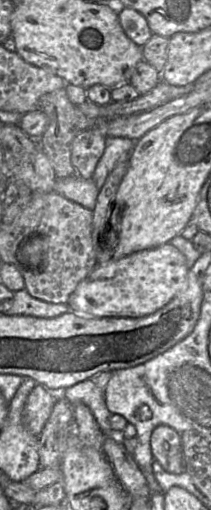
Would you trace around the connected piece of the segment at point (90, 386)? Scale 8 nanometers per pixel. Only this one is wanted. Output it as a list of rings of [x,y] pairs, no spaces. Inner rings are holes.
[[[87,379],[66,388],[62,391],[62,397],[71,404],[83,403],[88,406],[104,436],[111,436],[119,442],[123,440],[122,431],[113,431],[111,428],[109,419],[112,413],[106,407],[103,390],[92,380]]]

